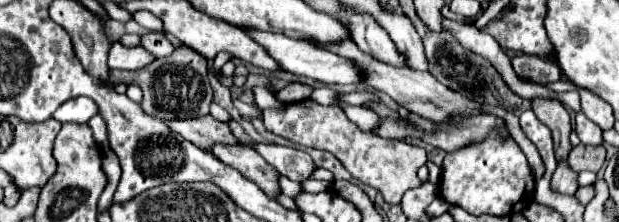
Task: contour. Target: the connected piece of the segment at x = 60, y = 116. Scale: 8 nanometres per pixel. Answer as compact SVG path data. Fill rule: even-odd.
M77 96L77 98L61 104L61 108L57 108L53 118L59 120L59 122L79 122L79 124L83 124L95 114L97 114L97 104L91 98Z

